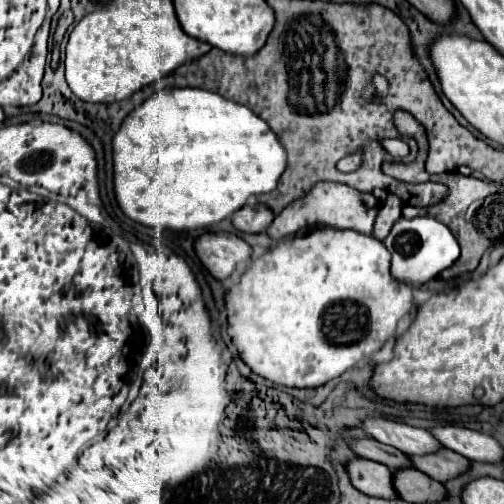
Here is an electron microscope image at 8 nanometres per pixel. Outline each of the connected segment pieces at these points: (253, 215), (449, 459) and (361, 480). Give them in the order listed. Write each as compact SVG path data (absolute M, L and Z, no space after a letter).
M254 204L254 206L246 206L240 208L240 212L234 214L232 224L236 230L242 232L264 232L274 220L274 214L270 208L266 208L264 204Z
M440 448L432 454L424 454L424 456L408 456L410 458L410 464L428 474L430 478L438 480L438 482L444 482L448 478L454 478L458 476L460 472L464 472L468 468L468 458L452 452L452 450L446 450L446 448Z
M352 458L346 462L346 472L354 488L376 498L398 498L392 488L392 472L380 464L366 458Z

